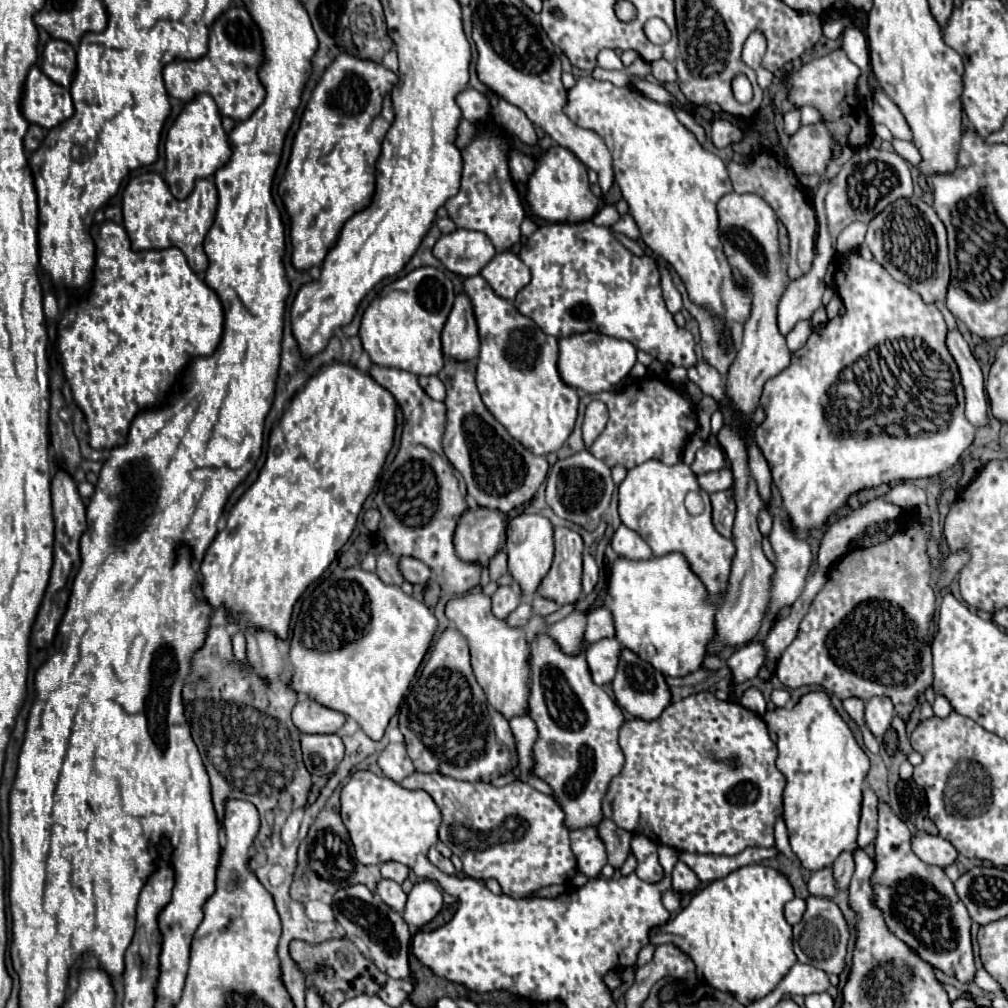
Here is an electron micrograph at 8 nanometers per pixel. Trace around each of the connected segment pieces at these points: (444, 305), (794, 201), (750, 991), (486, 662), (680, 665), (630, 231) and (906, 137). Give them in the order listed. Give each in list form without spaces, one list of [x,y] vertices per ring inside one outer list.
[[[419,267],[381,289],[363,315],[359,337],[371,361],[415,375],[437,375],[445,363],[441,355],[441,331],[453,307],[453,283],[435,267]]]
[[[759,153],[747,163],[729,163],[727,169],[729,169],[731,181],[733,181],[733,189],[737,193],[755,193],[773,207],[773,211],[777,213],[781,223],[787,227],[789,241],[791,241],[787,275],[791,281],[803,277],[811,269],[813,259],[815,259],[817,219],[815,219],[813,207],[805,199],[805,193],[803,193],[803,187],[799,185],[799,181],[793,175],[789,175],[787,167],[783,163],[779,163],[775,157],[771,157],[769,153]]]
[[[747,865],[703,887],[681,913],[677,913],[671,921],[653,927],[649,931],[649,939],[653,945],[677,945],[685,955],[693,959],[697,967],[697,977],[701,981],[717,991],[733,995],[741,1005],[751,1005],[753,1001],[769,995],[797,961],[791,943],[791,925],[783,917],[783,907],[791,899],[793,889],[783,875],[779,875],[771,867]]]
[[[471,591],[451,599],[445,607],[445,615],[469,643],[473,673],[477,683],[483,687],[487,701],[507,719],[513,715],[523,715],[529,701],[529,647],[523,629],[509,627],[503,619],[497,619],[491,613],[491,597],[483,591]]]
[[[669,553],[641,561],[617,557],[611,565],[605,607],[613,613],[617,623],[617,639],[623,643],[623,647],[631,649],[635,655],[649,661],[669,677],[683,677],[697,671],[705,659],[705,643],[709,643],[709,635],[713,635],[713,611],[717,611],[717,607],[707,603],[705,591],[699,591],[699,579],[695,579],[691,572],[681,553]]]
[[[627,213],[627,215],[623,215],[615,225],[613,225],[613,229],[617,231],[617,233],[623,233],[623,235],[627,235],[629,239],[639,239],[641,237],[641,233],[639,233],[639,227],[637,227],[637,223],[635,223],[635,219]]]
[[[877,89],[873,93],[873,109],[869,111],[869,117],[873,123],[887,125],[887,129],[893,133],[895,139],[903,139],[903,141],[913,143],[913,133],[903,117],[903,113],[881,89]]]

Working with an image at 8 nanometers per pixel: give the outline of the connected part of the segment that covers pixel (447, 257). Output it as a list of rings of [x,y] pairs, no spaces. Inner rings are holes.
[[[457,229],[449,235],[443,235],[433,255],[453,273],[461,277],[479,275],[479,271],[495,257],[495,247],[485,233]]]

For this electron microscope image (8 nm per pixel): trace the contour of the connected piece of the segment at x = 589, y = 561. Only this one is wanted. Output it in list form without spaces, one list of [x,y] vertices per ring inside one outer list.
[[[589,551],[583,553],[583,593],[591,593],[597,583],[597,563],[589,555]]]

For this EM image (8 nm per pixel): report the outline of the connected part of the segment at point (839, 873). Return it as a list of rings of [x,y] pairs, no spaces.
[[[843,851],[835,863],[833,863],[833,871],[835,871],[835,879],[837,879],[837,887],[839,889],[847,889],[849,887],[849,881],[851,881],[851,875],[855,871],[855,861],[853,861],[853,855],[849,851]]]

